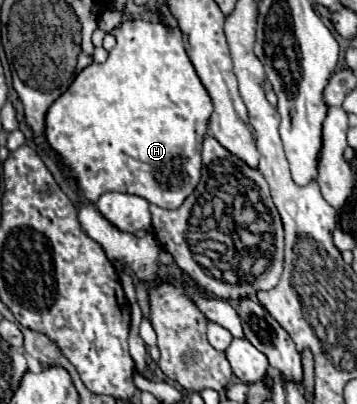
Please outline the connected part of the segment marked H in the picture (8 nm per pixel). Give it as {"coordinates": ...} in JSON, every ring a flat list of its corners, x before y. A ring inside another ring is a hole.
{"coordinates":[[131,19,131,21,123,21,117,29,113,29,113,37,117,39,117,45,109,51,107,61,101,63,101,65,93,63,93,65,85,67,75,77,71,87,47,111,47,119,45,119,47,143,61,157,61,161,71,167,71,175,77,179,79,189,81,189,81,193,83,193,83,197,87,201,97,203,97,199,103,193,121,191,121,193,139,195,139,197,147,199,149,203,153,203,157,207,163,207,163,209,177,209,195,191,195,187,201,181,201,147,203,147,203,137,207,135,209,117,213,113,213,101,211,101,207,89,203,87,203,83,199,81,199,75,195,73,195,67,191,65,191,59,189,59,189,55,185,51,185,45,183,45,183,33,181,33,179,27,167,27,167,25,159,23,159,21]]}

